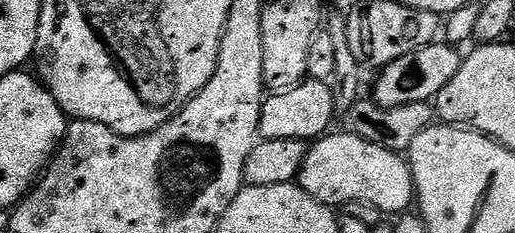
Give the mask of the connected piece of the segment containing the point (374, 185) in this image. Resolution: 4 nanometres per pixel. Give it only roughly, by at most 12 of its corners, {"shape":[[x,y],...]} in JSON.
{"shape":[[352,130],[308,145],[296,183],[330,206],[415,204],[408,159]]}

